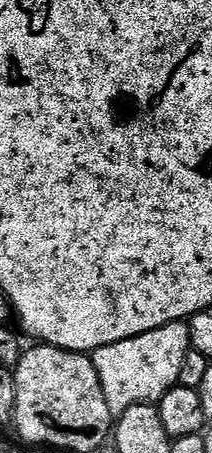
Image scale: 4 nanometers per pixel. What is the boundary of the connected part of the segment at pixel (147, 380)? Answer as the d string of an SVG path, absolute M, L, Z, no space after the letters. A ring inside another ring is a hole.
M180 320L160 326L160 330L148 330L148 334L124 338L124 342L112 342L112 346L96 349L92 359L110 413L120 414L137 404L161 400L169 388L177 385L184 358L191 350L189 323Z

